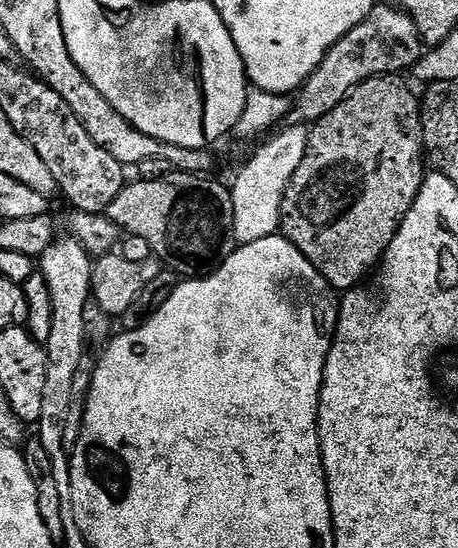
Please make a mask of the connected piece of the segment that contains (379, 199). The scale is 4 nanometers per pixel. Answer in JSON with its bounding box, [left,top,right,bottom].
[280,76,424,292]

